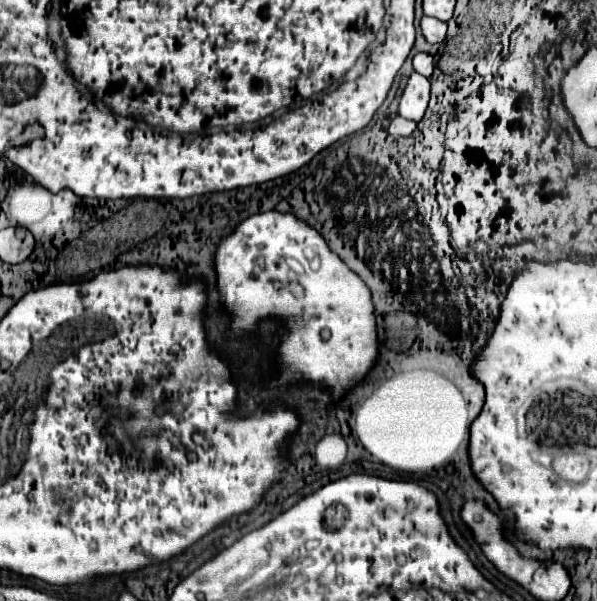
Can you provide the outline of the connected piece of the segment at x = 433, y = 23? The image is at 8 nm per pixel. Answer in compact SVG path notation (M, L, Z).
M423 16L421 30L423 30L423 36L429 44L441 44L445 40L445 34L447 34L447 24L437 20L437 18Z

